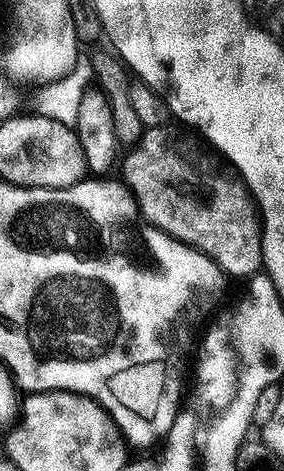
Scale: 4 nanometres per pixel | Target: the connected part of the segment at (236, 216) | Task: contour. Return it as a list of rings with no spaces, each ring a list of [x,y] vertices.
[[[175,122],[146,129],[128,152],[121,176],[135,195],[138,211],[150,223],[204,252],[228,277],[250,278],[263,268],[261,212],[242,176],[219,152],[208,147],[194,131]]]

